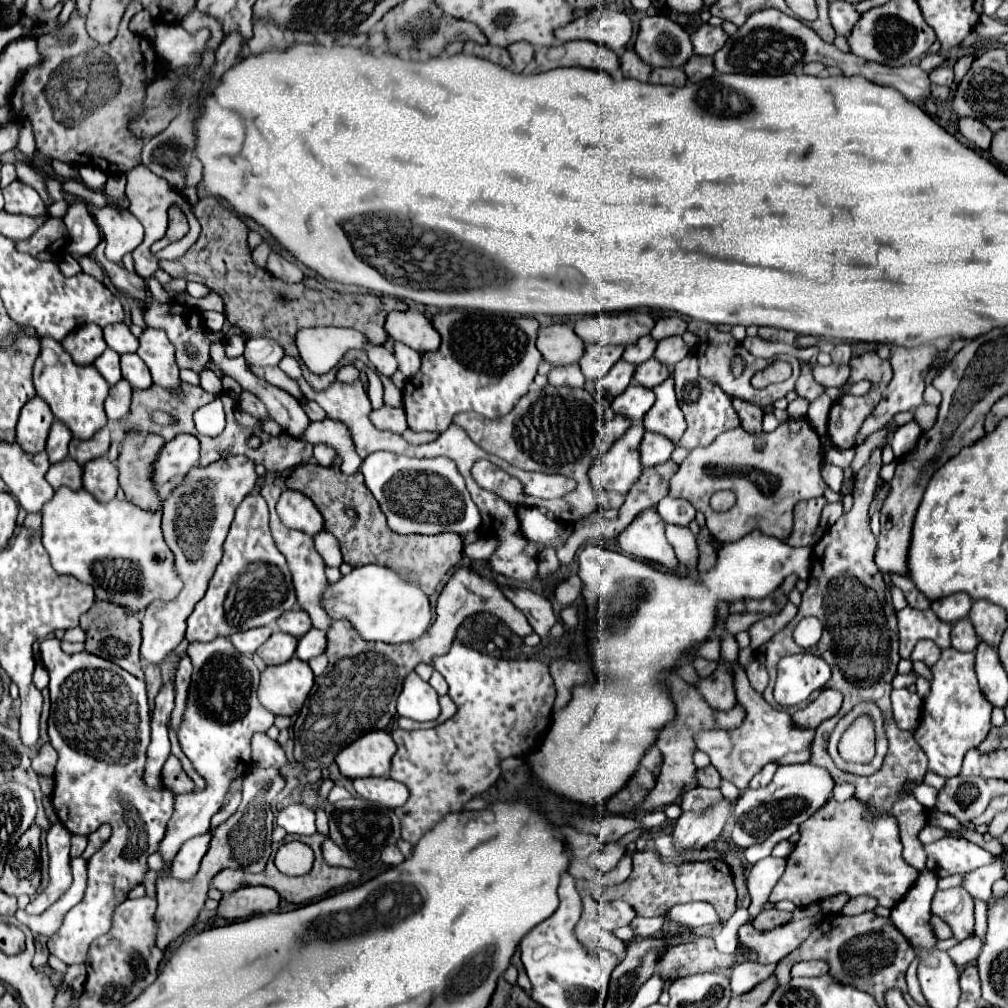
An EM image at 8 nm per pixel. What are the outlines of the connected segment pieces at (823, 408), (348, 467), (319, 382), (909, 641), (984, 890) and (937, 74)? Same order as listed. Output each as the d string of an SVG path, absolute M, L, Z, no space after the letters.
M822 394L820 398L816 398L816 402L810 404L810 408L806 412L806 420L816 430L818 436L824 436L826 434L826 422L828 422L830 406L832 406L832 400L826 394Z
M326 418L322 422L312 422L308 426L306 434L304 434L304 440L312 442L312 444L328 444L328 446L332 446L336 450L336 454L340 456L340 460L342 460L340 470L344 474L356 472L360 468L360 464L362 464L362 458L354 450L350 430L340 420Z
M302 368L302 376L304 380L314 388L314 390L326 390L330 384L332 384L332 376L318 376L318 374L312 374L308 368Z
M906 606L898 612L898 630L900 630L900 656L910 658L912 648L918 640L934 640L940 648L950 648L950 628L952 624L942 622L936 614L928 610L914 610Z
M996 862L992 866L986 866L986 868L980 868L976 872L970 872L964 876L962 880L962 888L968 890L974 898L980 898L980 900L990 900L990 888L996 880L1004 878L1006 874L1006 864L1004 862Z
M940 66L940 68L936 68L936 70L930 72L930 80L932 80L934 84L952 86L952 82L954 82L954 72L952 72L950 66Z

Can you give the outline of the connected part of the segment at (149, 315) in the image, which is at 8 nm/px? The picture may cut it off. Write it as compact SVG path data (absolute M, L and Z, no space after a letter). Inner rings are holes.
M152 302L152 306L144 314L144 322L148 326L154 326L154 328L164 328L170 342L176 346L178 368L190 368L194 372L200 372L204 366L208 366L208 362L210 362L210 342L212 340L222 340L222 336L224 336L222 332L208 330L196 308L190 308L190 306L184 306L184 304L178 304L178 302L172 302L172 304ZM188 346L196 352L196 356L186 356Z

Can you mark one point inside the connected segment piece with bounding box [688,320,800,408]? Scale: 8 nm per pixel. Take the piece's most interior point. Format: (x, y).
(716, 351)

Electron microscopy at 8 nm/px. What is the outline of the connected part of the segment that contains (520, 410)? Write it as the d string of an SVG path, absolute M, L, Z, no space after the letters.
M544 386L540 388L532 388L516 406L510 414L502 416L502 418L482 418L480 414L474 412L464 412L464 414L456 414L452 420L456 426L460 426L462 430L466 430L466 434L472 438L472 442L476 442L482 450L486 450L488 454L494 454L498 458L504 458L506 462L524 468L524 470L536 470L536 472L548 472L548 474L562 474L562 476L570 476L578 482L576 490L572 490L570 494L562 496L560 500L554 502L554 514L560 522L576 522L584 516L588 516L590 512L594 512L599 507L602 510L619 509L625 501L625 497L621 494L609 494L607 492L594 492L590 478L588 478L588 466L592 466L592 460L598 458L598 446L602 446L602 406L598 406L598 402L584 390L584 388L570 388L570 386Z

